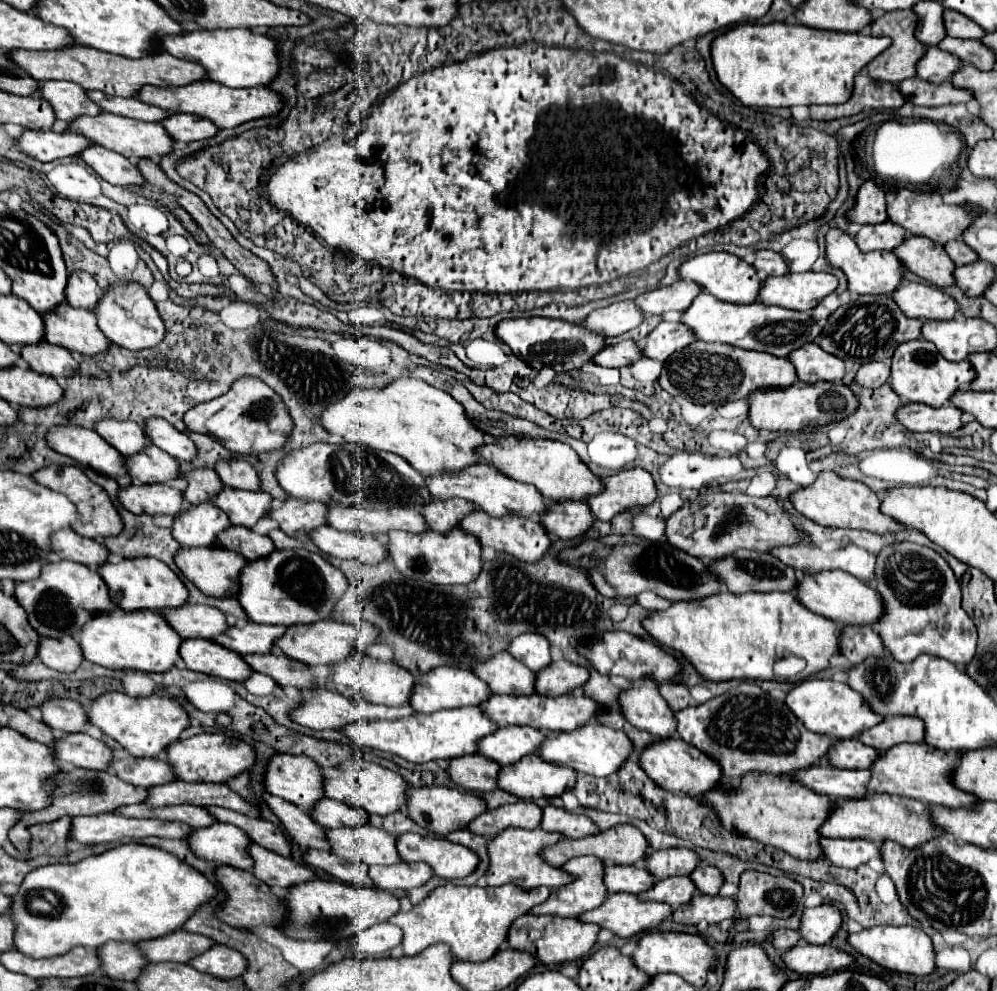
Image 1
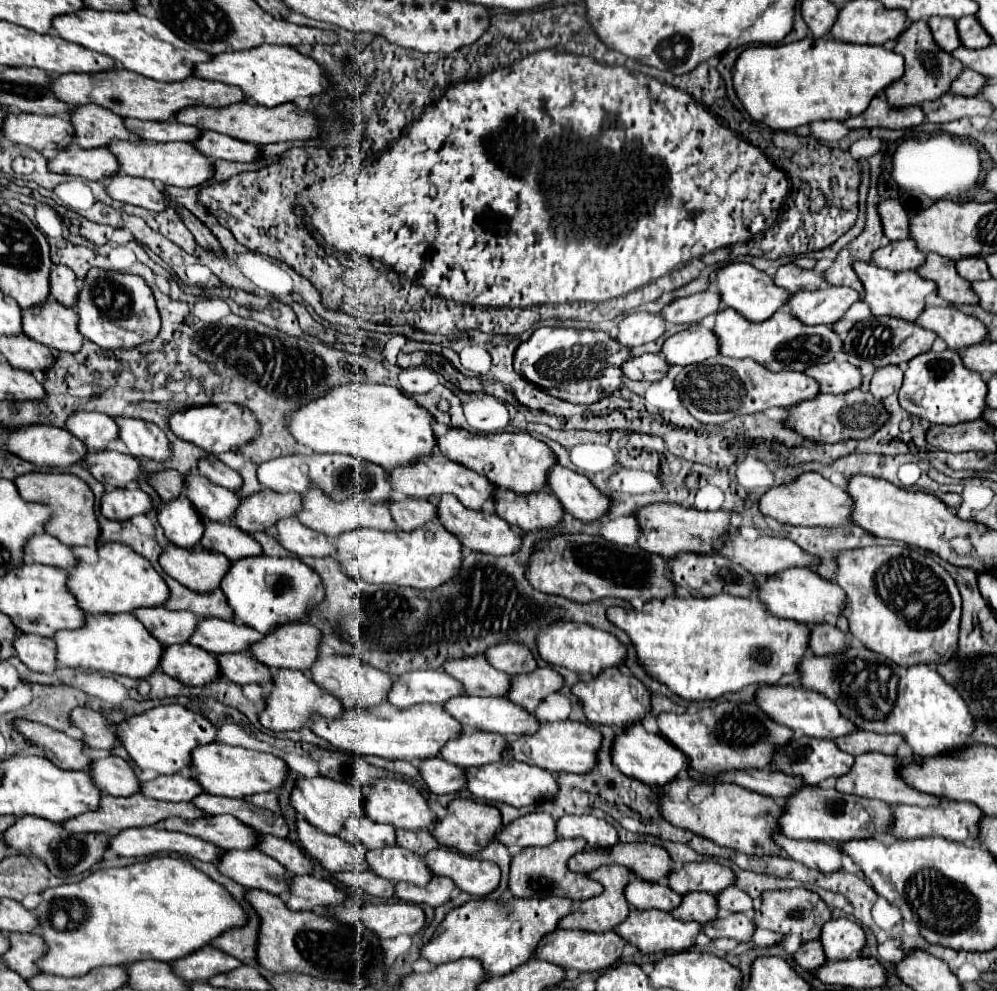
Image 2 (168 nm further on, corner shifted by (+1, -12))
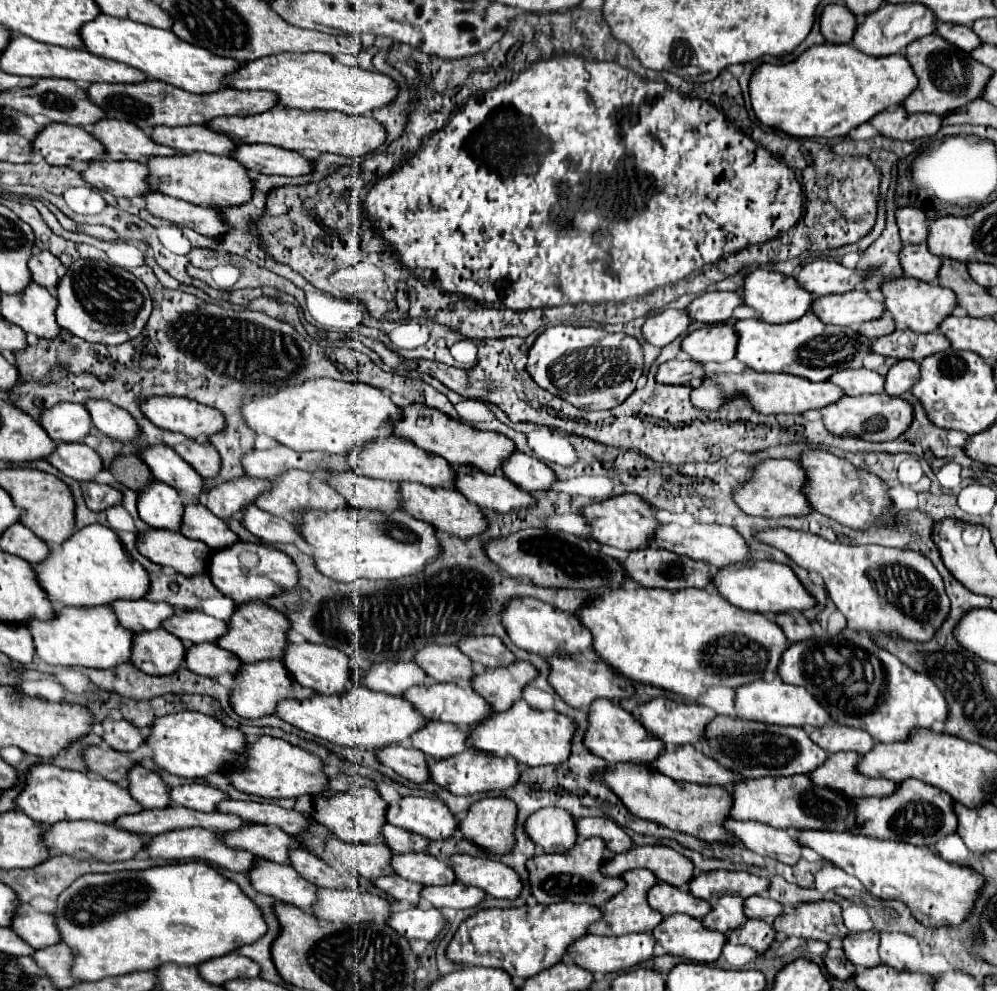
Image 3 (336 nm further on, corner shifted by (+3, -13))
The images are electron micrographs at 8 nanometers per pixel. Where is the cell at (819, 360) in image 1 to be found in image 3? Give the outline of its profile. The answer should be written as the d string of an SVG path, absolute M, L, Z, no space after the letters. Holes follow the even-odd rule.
M846 368L828 378L832 384L844 390L846 396L860 394L882 394L884 392L884 376L866 368Z

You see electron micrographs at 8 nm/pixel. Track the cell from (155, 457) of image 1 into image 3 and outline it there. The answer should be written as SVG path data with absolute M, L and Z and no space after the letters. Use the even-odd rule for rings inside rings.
M58 444L54 454L48 458L52 466L56 466L62 474L80 480L94 482L96 474L104 470L104 462L96 450L86 444Z

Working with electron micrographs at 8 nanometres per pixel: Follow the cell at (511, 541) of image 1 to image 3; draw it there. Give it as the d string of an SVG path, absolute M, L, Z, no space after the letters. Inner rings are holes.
M400 482L400 494L404 498L404 510L410 512L414 518L432 524L436 530L446 532L448 536L456 536L468 540L472 536L482 536L490 524L488 518L482 514L480 506L466 500L464 494L458 490L448 490L448 486L424 486L418 482Z

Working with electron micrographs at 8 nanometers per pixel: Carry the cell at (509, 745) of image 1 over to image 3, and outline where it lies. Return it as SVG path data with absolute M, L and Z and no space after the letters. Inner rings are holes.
M428 722L420 734L414 734L410 740L414 748L422 750L430 758L444 760L456 754L462 754L468 746L468 736L472 728L468 726L456 726L456 724L444 724L444 722Z

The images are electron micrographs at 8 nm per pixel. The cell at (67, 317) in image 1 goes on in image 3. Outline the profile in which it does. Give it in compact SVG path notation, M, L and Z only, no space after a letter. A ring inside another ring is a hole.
M30 284L20 296L4 294L2 314L8 322L20 326L26 334L36 334L38 338L54 340L60 336L60 326L56 322L58 300L48 290L38 284Z

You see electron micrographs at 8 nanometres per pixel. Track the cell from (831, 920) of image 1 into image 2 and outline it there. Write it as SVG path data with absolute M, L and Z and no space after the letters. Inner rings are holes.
M844 917L832 919L822 927L822 947L828 961L842 961L856 957L866 945L864 929Z

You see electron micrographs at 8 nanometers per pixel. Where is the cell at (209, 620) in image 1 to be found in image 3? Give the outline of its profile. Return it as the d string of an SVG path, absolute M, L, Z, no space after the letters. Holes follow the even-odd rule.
M120 600L112 604L114 614L120 618L120 624L128 630L140 634L148 630L162 628L162 622L174 616L174 608L166 602L148 602L148 600Z

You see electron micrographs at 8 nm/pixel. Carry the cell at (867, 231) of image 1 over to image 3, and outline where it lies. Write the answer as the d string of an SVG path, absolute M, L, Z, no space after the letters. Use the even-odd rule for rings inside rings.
M926 242L904 246L900 250L900 266L904 270L904 276L922 282L932 282L936 278L936 270L940 268L940 262L942 258L930 254Z

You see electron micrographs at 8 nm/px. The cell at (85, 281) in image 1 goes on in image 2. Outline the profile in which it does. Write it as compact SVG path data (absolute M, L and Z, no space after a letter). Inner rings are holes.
M52 265L50 271L50 295L60 301L66 307L74 307L76 295L78 295L78 285L76 285L76 275L72 269L64 265Z

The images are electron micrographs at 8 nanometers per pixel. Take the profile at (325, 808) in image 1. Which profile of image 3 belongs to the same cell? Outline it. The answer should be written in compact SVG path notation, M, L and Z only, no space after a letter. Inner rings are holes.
M392 824L382 826L382 842L394 852L394 854L404 854L404 852L424 852L428 840L420 834L410 834L408 830L396 828Z

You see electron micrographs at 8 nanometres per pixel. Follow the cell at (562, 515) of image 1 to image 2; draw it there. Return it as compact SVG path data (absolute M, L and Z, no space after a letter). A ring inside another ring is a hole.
M498 487L498 505L494 505L494 511L510 525L518 525L522 531L552 529L560 523L564 515L562 505L550 491L524 495L500 487Z

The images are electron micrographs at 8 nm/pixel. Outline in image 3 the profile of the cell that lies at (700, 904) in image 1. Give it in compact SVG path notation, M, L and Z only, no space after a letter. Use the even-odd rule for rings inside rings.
M746 920L738 930L726 932L726 940L732 944L744 944L756 952L764 952L774 942L774 930L764 920Z

